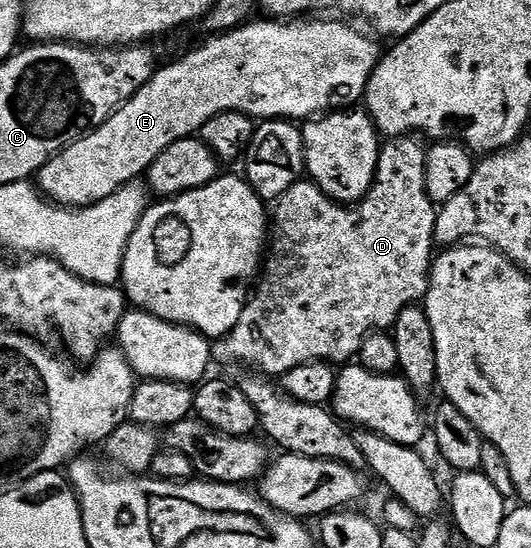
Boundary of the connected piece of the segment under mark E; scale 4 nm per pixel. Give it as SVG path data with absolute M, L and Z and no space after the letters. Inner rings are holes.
M278 18L261 19L233 28L231 32L211 35L207 44L200 45L183 60L167 68L159 67L154 77L99 128L57 152L37 172L37 187L55 204L86 208L108 198L113 192L119 192L125 184L137 181L141 172L142 175L149 173L152 162L156 162L168 146L177 140L193 137L208 118L221 112L243 112L263 121L281 118L306 122L329 113L331 109L353 109L357 105L354 103L365 97L366 87L380 59L377 39L361 36L356 29L341 24L338 18L294 18L289 22Z

